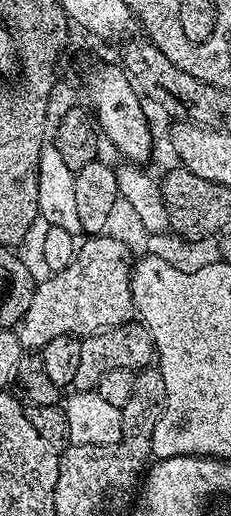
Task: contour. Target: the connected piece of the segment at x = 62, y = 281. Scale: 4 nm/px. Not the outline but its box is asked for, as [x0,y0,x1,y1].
[18,234,133,350]

